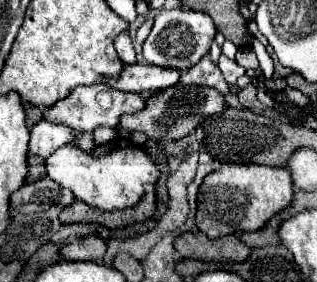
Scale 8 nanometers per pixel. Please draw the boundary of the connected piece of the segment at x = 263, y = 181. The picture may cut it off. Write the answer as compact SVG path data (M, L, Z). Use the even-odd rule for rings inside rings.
M220 164L220 168L210 172L200 186L196 226L208 238L254 232L262 228L270 216L290 206L292 194L292 178L286 168L266 164Z

